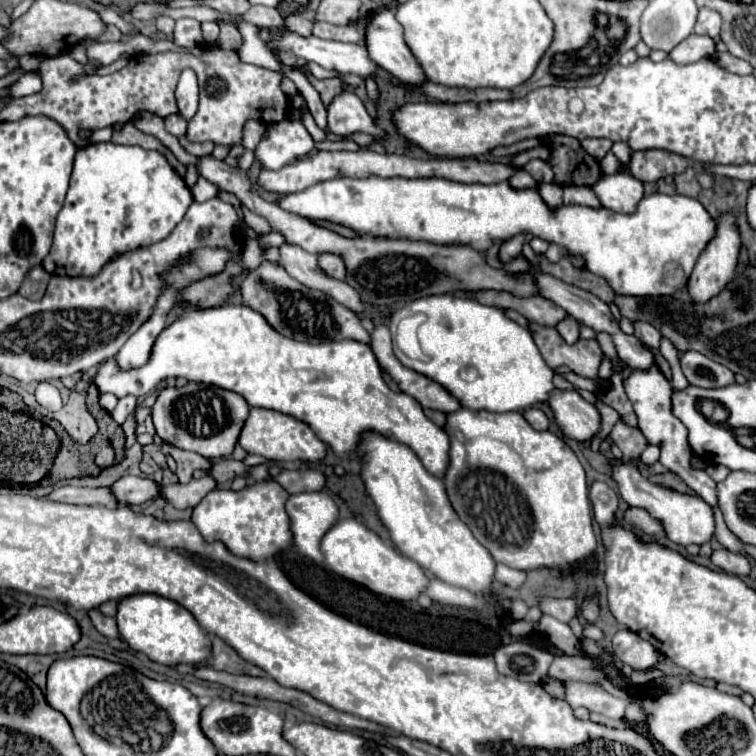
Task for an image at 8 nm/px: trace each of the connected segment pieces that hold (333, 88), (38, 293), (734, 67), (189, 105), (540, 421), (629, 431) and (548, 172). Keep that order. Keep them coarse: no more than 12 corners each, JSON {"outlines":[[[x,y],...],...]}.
{"outlines":[[[340,78],[318,80],[308,80],[320,92],[324,106],[342,92]],[[42,266],[26,274],[18,294],[42,298],[50,274]],[[730,52],[718,54],[716,62],[734,74],[752,74],[746,60]],[[190,68],[180,74],[176,104],[190,120],[198,110],[198,82]],[[528,408],[524,418],[534,430],[548,430],[548,418],[538,408]],[[622,418],[610,432],[610,440],[628,458],[640,458],[648,446],[638,428]],[[530,160],[530,172],[538,184],[554,182],[554,172],[544,160]]]}

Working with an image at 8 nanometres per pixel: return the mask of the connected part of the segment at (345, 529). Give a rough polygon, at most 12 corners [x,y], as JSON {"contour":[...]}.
{"contour":[[354,518],[320,550],[332,572],[394,600],[428,586],[414,560]]}

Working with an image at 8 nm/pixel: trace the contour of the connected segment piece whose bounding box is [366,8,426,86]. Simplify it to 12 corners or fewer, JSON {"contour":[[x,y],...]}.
{"contour":[[394,12],[366,24],[368,56],[406,84],[426,80]]}

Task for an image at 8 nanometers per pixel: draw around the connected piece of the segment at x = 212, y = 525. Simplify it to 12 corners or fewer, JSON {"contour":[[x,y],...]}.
{"contour":[[272,480],[212,490],[192,522],[206,542],[266,560],[290,542]]}

